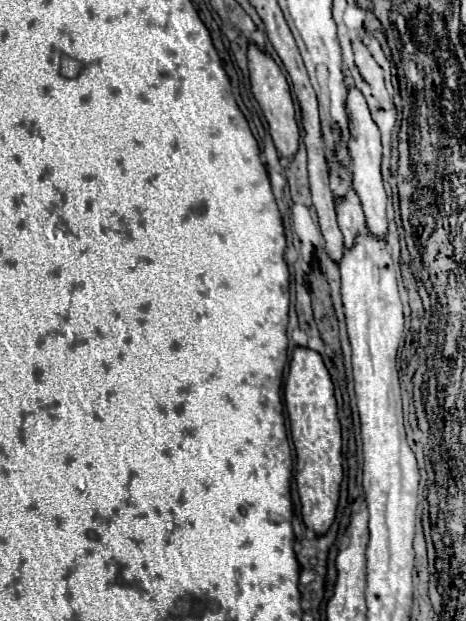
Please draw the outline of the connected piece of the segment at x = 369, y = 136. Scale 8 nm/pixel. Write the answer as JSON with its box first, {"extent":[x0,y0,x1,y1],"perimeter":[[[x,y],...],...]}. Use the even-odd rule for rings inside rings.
{"extent":[343,68,387,238],"perimeter":[[[343,68],[345,72],[345,84],[347,84],[347,118],[349,118],[349,152],[351,152],[351,162],[353,162],[353,186],[361,198],[361,206],[367,218],[369,230],[377,238],[385,238],[387,234],[387,218],[385,218],[385,188],[383,188],[383,178],[381,178],[381,132],[371,118],[371,110],[367,106],[365,96],[361,90],[355,86],[353,76]]]}

